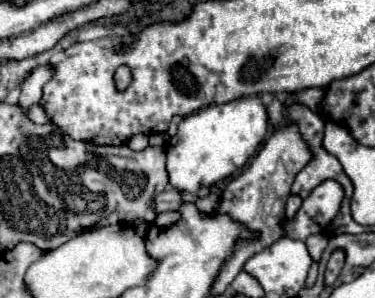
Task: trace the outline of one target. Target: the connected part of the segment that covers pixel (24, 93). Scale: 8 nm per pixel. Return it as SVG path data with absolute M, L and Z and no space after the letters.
M40 65L28 73L28 77L20 83L20 99L18 107L28 113L32 105L36 105L42 99L42 87L48 79L54 75L54 65Z

